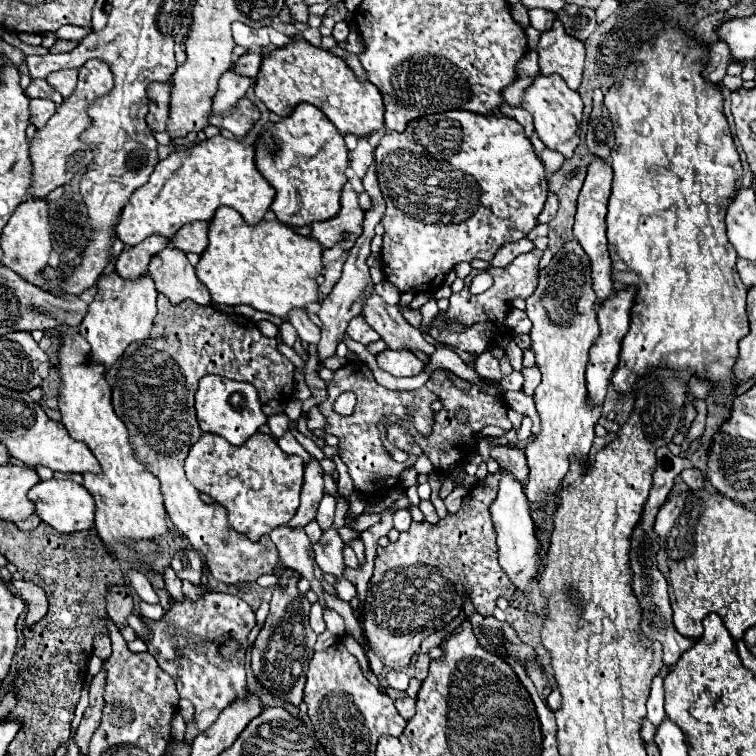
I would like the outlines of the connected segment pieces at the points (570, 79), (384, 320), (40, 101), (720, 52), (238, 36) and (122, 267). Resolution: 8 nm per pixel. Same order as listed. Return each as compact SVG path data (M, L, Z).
M556 20L552 30L544 32L538 42L540 74L560 74L572 90L578 90L584 72L584 44L564 32Z
M372 292L364 300L360 314L364 316L366 324L380 334L380 338L388 344L388 348L392 350L418 348L428 356L434 352L434 346L424 340L420 330L410 326L402 318L402 312L396 306L388 306L376 292Z
M34 98L34 100L30 100L30 122L36 128L44 126L54 112L56 112L56 104L52 100L48 100L48 98Z
M716 42L712 46L708 46L708 56L710 56L710 62L704 70L704 78L714 82L714 84L720 84L722 78L726 76L726 70L728 70L728 64L730 64L730 50L724 42Z
M242 22L232 24L232 34L236 44L246 48L266 48L268 46L268 26L262 28L250 28Z
M156 234L156 236L148 236L148 240L132 246L132 248L124 248L122 254L116 258L116 270L122 278L136 278L142 276L148 268L150 258L164 250L168 246L168 238Z

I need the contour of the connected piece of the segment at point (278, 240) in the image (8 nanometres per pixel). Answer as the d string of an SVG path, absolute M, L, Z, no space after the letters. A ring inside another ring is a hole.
M218 208L208 224L208 246L196 264L198 280L208 288L212 304L248 304L284 318L292 308L316 302L316 276L322 270L322 246L278 220L246 224L234 208Z

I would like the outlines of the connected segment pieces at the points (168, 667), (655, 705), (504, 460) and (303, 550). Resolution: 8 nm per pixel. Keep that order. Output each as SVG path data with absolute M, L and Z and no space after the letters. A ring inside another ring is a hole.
M208 592L202 594L196 602L190 602L188 598L172 600L170 610L164 612L160 620L148 620L142 618L152 638L142 638L148 646L148 652L156 658L158 666L168 672L178 688L178 694L194 704L196 716L194 722L188 724L186 740L192 742L198 732L204 732L204 728L210 728L216 720L216 716L238 696L238 686L246 686L246 670L244 670L244 652L248 644L248 634L256 624L256 616L252 608L238 596L220 594L220 592ZM236 640L240 644L240 650L236 650L230 656L222 654L222 648L228 646L228 642ZM174 650L182 650L182 658L178 660L174 656Z
M654 676L652 678L652 686L650 686L650 698L646 702L646 708L648 708L648 720L658 726L664 718L666 718L666 712L664 712L664 690L662 690L662 678L660 676Z
M506 444L506 446L496 446L492 448L490 456L504 468L512 468L514 476L526 484L526 476L528 476L528 466L526 466L526 460L524 460L524 452L518 450L514 444Z
M280 526L276 530L272 530L270 534L270 540L276 544L276 550L278 550L278 556L282 560L284 566L288 568L296 568L302 576L310 576L312 580L312 590L318 594L318 602L322 606L324 604L324 598L322 598L322 584L314 578L314 572L312 572L312 560L308 556L308 548L310 548L310 540L306 536L306 532L302 528L298 530L292 530L288 526Z

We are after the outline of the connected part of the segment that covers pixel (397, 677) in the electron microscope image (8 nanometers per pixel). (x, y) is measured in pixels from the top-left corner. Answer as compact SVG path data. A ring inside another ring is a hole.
M390 670L386 674L386 684L390 688L394 688L394 690L406 690L408 688L408 682L410 682L410 678L402 670Z

